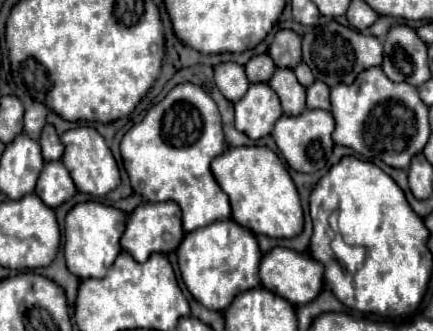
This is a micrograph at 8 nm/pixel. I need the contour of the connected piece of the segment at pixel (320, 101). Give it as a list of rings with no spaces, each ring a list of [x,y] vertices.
[[[315,81],[311,87],[307,87],[307,109],[331,109],[329,87],[323,81]]]

